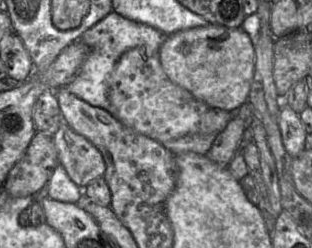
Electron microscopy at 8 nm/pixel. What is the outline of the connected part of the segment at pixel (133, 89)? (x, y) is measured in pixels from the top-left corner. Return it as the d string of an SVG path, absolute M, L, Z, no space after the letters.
M142 46L126 51L115 65L110 81L110 113L125 126L158 142L190 134L221 133L232 119L223 109L203 103L184 88L174 84L165 74L159 55L149 55Z

